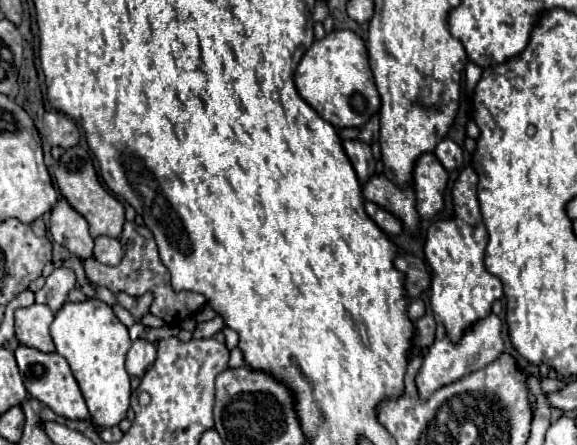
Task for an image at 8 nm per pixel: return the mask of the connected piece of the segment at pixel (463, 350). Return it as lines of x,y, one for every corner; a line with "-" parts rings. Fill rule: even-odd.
490,314
488,318
476,322
464,336
458,344
452,344
450,338
442,338
442,340
436,340
428,352
424,354
422,358
422,366
416,374
416,388
418,388
418,394
422,400
428,400
438,388
442,386
448,386
448,384
454,384
458,382
460,378
464,378
466,374
472,374
484,366
488,366
490,362
494,362
502,350
504,350
504,342
502,342
502,322
496,314

